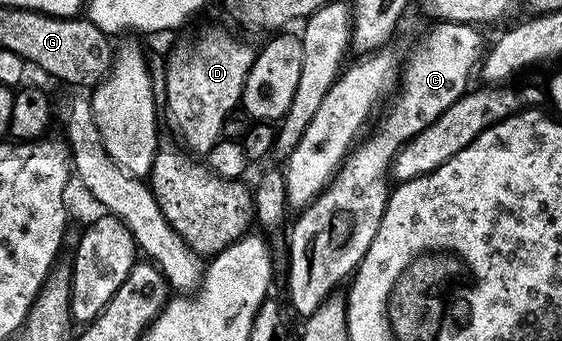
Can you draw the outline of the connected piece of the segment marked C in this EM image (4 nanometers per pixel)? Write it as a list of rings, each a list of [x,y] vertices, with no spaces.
[[[437,21],[436,26],[417,46],[402,68],[402,79],[398,84],[398,95],[392,109],[384,116],[384,121],[376,128],[373,136],[365,135],[351,149],[340,165],[336,175],[328,186],[310,205],[299,213],[296,225],[292,228],[292,241],[288,244],[288,298],[292,308],[306,318],[322,306],[327,296],[333,295],[340,283],[343,285],[355,273],[362,262],[366,250],[370,250],[370,242],[374,242],[374,234],[378,234],[378,226],[382,222],[382,214],[388,205],[390,195],[390,169],[397,152],[408,140],[428,128],[443,112],[448,110],[469,89],[470,76],[475,73],[483,61],[486,51],[486,40],[480,36],[473,23]]]

